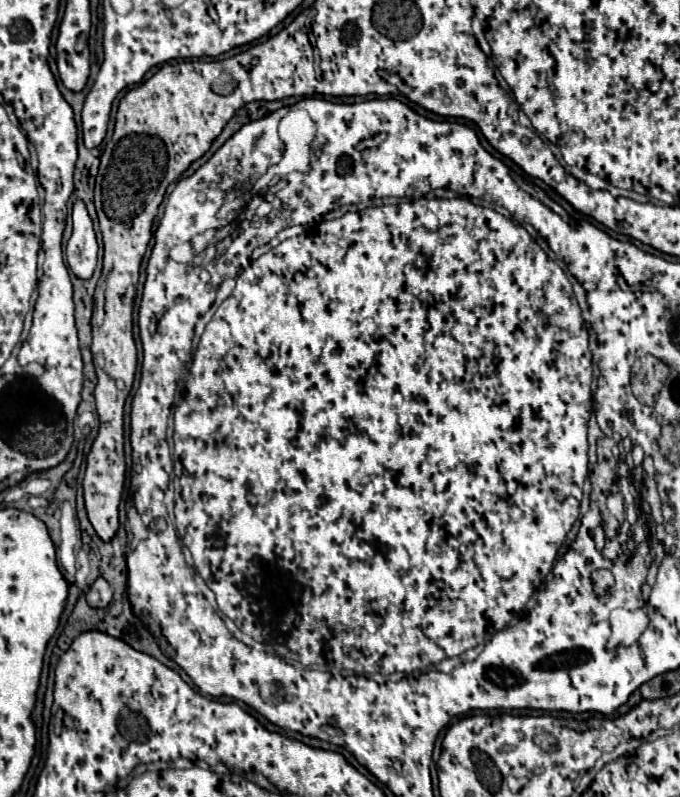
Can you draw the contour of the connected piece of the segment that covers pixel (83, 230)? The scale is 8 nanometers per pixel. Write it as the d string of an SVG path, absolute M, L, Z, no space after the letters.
M79 200L73 206L73 234L65 248L67 264L77 278L89 280L93 276L97 264L97 250L99 246L93 230L93 220L85 204Z

